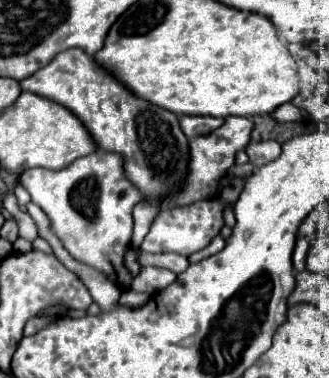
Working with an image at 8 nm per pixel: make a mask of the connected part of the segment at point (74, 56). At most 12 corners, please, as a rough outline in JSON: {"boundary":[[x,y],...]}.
{"boundary":[[81,48],[19,84],[123,154],[145,198],[185,178],[177,116],[129,92]]}

